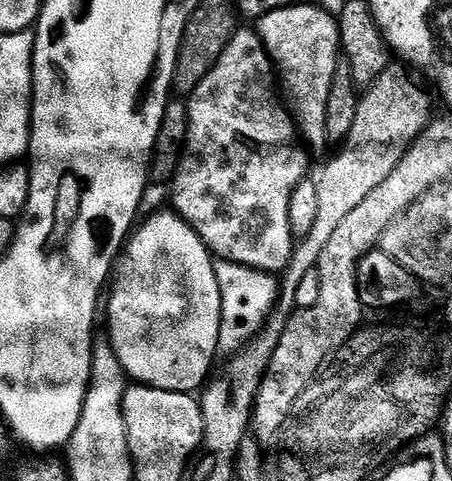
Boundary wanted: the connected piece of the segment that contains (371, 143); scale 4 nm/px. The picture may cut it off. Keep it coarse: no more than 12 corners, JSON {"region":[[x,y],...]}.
{"region":[[395,68],[359,95],[315,175],[318,220],[282,285],[296,294],[322,248],[406,156],[427,98]]}

